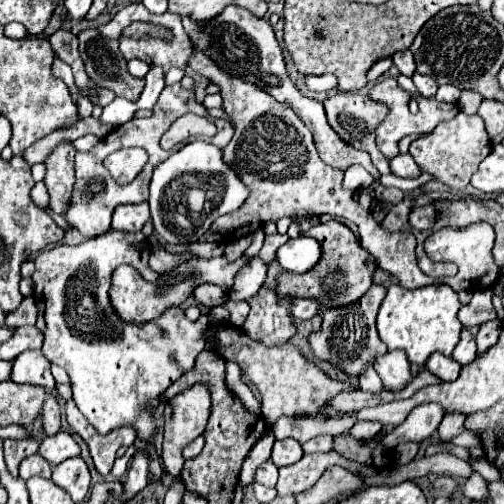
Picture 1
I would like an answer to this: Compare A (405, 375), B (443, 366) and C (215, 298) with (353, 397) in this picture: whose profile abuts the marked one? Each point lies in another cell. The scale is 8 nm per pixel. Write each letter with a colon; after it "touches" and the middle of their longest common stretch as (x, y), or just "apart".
A: touches (403, 388)
B: touches (432, 374)
C: apart

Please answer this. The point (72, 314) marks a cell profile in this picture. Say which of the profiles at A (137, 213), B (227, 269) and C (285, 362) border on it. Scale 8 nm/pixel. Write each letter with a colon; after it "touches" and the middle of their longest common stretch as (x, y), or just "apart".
A: touches (126, 231)
B: touches (143, 279)
C: touches (203, 334)

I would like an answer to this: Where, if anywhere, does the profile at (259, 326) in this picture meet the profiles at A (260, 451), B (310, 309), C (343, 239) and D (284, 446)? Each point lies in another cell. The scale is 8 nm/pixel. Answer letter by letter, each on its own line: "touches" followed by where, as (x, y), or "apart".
A: apart
B: touches (291, 308)
C: touches (283, 298)
D: apart

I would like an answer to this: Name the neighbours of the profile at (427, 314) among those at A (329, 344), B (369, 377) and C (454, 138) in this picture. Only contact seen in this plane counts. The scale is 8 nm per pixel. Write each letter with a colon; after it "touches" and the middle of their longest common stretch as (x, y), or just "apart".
A: touches (376, 325)
B: apart
C: apart

